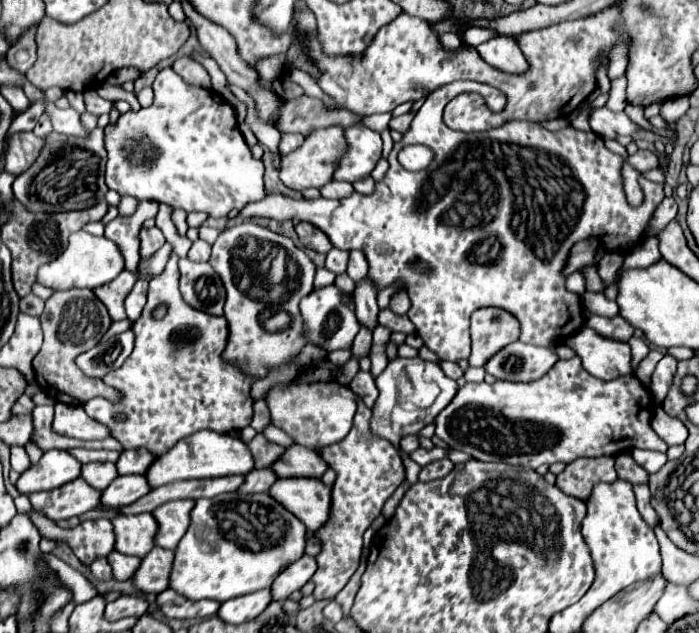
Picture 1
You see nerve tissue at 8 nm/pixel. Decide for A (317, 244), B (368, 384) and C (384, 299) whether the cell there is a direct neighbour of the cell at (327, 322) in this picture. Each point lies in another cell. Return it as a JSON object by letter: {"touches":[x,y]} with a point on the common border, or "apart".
{"A":"apart","B":"apart","C":"apart"}

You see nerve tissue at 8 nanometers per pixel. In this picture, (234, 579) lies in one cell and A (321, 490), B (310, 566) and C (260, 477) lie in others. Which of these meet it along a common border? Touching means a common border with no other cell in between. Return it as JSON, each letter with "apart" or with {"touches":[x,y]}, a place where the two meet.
{"A":{"touches":[294,515]},"B":{"touches":[285,569]},"C":{"touches":[251,493]}}

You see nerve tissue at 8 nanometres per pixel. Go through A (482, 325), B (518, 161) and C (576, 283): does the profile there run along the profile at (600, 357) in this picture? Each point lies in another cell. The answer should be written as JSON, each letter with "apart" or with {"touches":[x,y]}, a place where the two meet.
{"A":"apart","B":{"touches":[573,334]},"C":"apart"}

